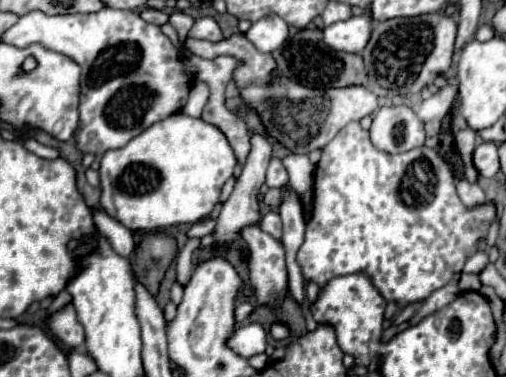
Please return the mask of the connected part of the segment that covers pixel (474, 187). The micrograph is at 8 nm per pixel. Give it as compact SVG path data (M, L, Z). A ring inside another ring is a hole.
M458 180L456 190L458 190L460 200L466 204L466 208L476 208L484 204L484 192L478 184L470 184L468 180Z

